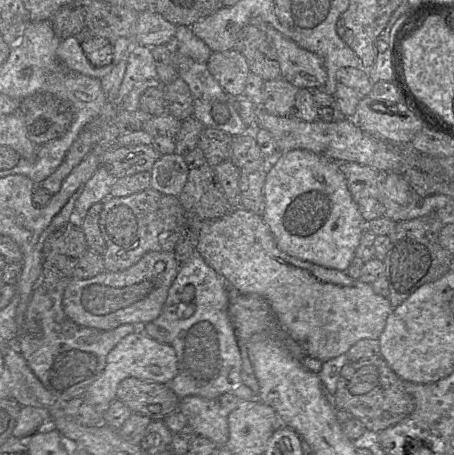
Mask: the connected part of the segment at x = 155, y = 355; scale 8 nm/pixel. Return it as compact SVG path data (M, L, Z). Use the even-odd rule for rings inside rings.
M140 329L125 336L108 354L106 366L99 376L85 391L84 397L101 414L104 414L109 405L116 399L116 393L123 379L133 377L143 381L168 384L177 375L177 356L170 344L159 343L145 335Z

